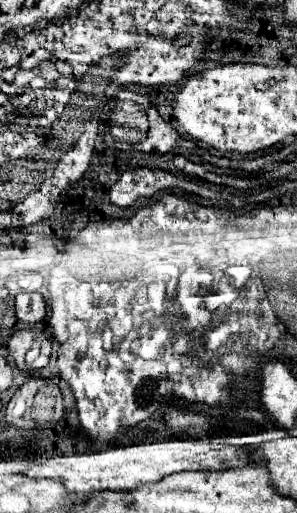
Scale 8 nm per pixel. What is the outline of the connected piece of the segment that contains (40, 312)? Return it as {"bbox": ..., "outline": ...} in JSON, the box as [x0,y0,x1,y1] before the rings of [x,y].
{"bbox":[16,293,46,325],"outline":[[[40,293],[16,295],[16,317],[26,325],[36,325],[46,317],[46,303]]]}

